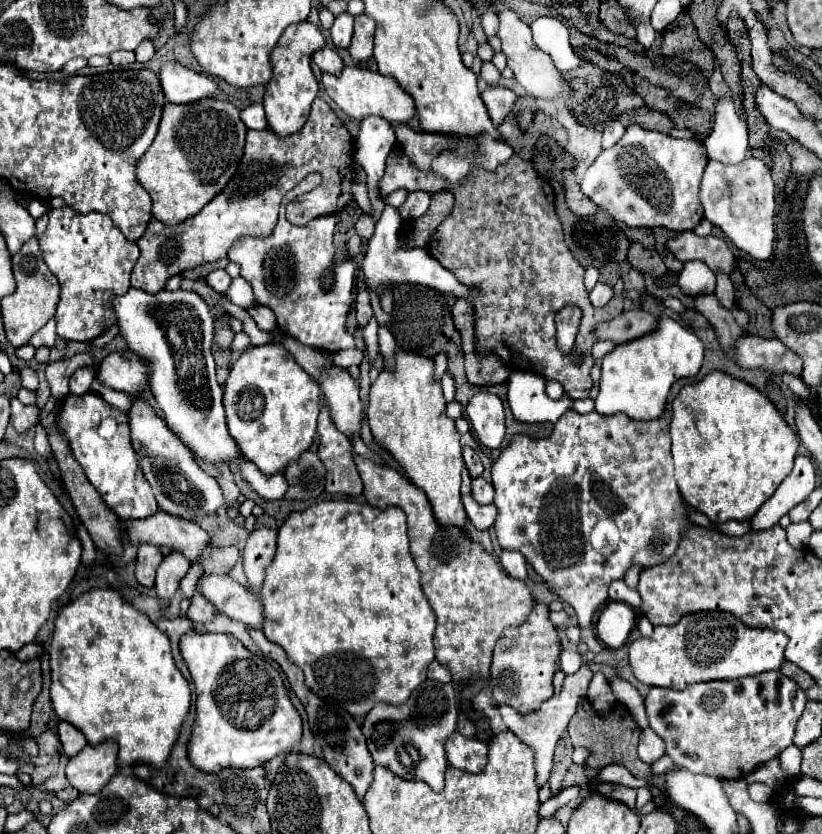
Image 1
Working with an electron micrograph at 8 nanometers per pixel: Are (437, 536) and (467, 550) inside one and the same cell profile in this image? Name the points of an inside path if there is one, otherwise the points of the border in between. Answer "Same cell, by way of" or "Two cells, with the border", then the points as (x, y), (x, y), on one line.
Same cell, by way of (448, 549)

